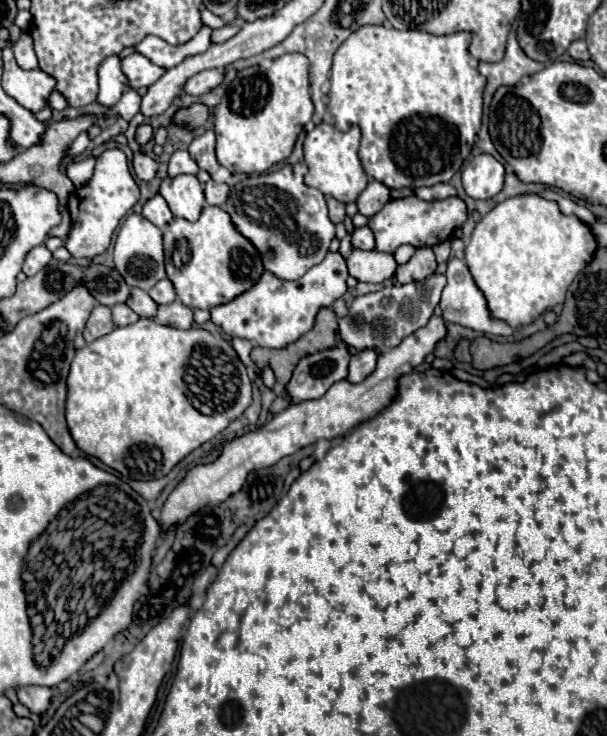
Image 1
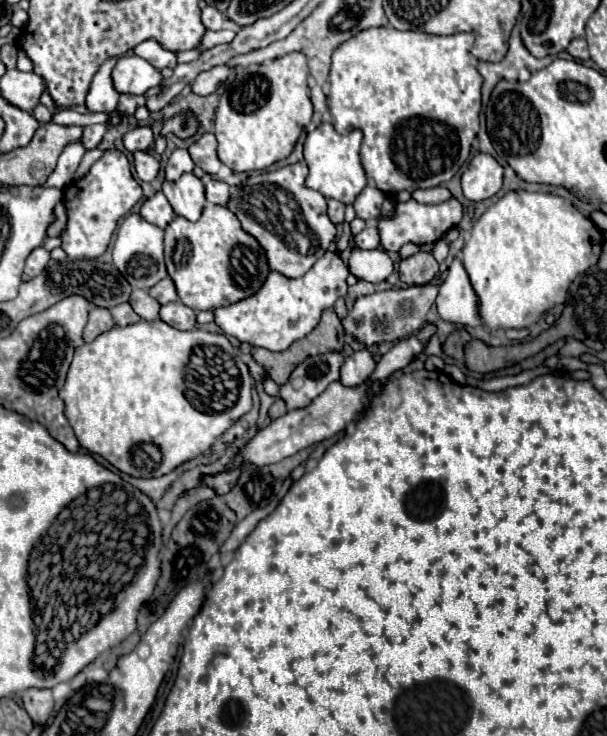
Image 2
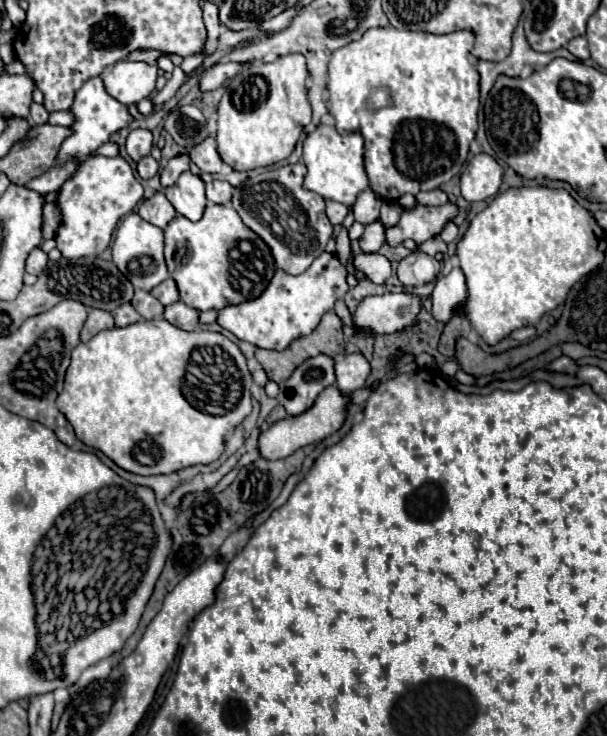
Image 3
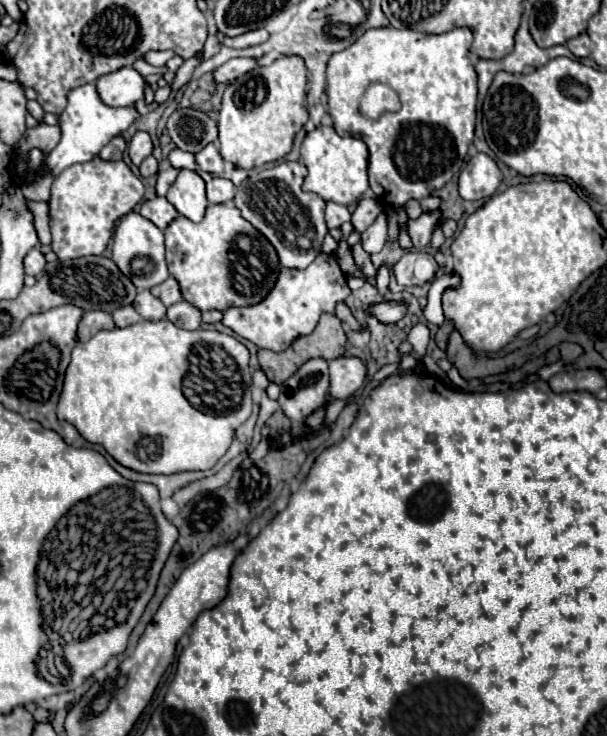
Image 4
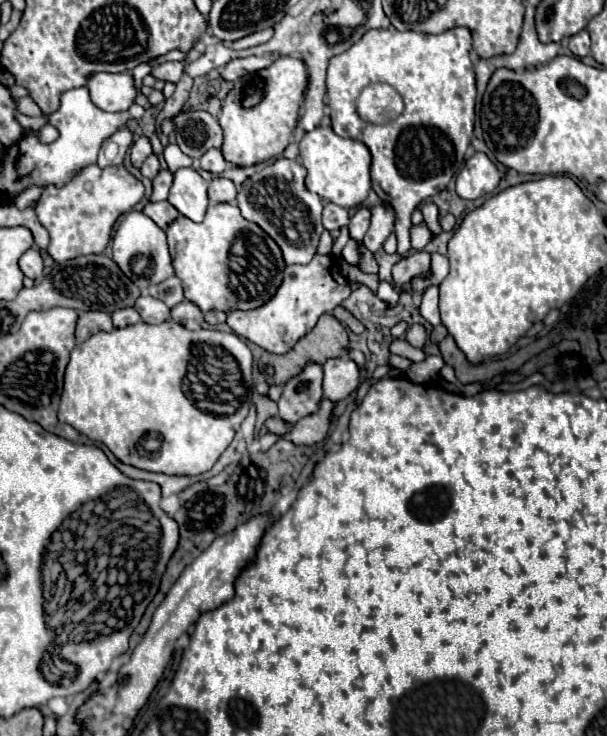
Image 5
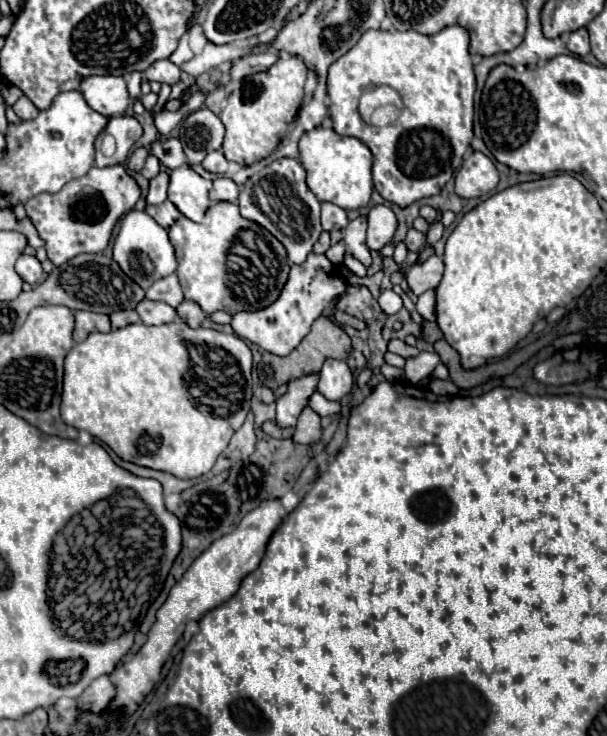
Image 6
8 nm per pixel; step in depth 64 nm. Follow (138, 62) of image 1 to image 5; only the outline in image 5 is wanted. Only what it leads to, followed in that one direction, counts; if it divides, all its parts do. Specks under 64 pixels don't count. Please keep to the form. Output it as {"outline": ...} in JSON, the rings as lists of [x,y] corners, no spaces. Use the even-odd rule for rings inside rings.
{"outline":[[[120,72],[120,74],[94,74],[88,84],[92,102],[108,112],[120,112],[128,110],[130,104],[134,104],[138,96],[138,88],[134,84],[132,74]]]}

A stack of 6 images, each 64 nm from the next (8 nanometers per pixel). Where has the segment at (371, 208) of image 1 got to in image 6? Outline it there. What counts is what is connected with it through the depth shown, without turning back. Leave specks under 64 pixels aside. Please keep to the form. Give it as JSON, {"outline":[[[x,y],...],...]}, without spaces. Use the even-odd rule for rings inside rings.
{"outline":[[[358,216],[356,220],[348,222],[344,228],[344,242],[346,252],[358,258],[364,266],[370,266],[370,250],[366,246],[366,216]]]}

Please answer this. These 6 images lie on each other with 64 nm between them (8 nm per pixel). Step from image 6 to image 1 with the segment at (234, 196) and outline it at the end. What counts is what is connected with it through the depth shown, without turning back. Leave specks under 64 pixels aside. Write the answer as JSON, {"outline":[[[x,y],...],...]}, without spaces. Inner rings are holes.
{"outline":[[[214,180],[206,182],[204,192],[206,192],[206,202],[210,206],[224,206],[224,202],[228,198],[228,186],[226,184],[218,184]]]}

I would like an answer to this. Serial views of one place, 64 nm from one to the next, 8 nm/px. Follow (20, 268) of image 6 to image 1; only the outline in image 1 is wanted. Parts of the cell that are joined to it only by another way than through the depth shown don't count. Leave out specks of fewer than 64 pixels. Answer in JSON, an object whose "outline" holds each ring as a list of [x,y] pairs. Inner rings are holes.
{"outline":[[[40,244],[40,246],[32,248],[32,250],[26,254],[22,272],[24,272],[26,276],[34,276],[34,274],[40,272],[42,268],[46,268],[50,260],[52,260],[52,252],[50,252],[44,244]]]}

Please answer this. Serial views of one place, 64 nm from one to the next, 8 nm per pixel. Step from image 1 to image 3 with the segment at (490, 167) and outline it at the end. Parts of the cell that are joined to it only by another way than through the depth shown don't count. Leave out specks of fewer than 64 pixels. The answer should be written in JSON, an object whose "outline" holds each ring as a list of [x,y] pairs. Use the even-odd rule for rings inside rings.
{"outline":[[[476,154],[460,176],[460,190],[468,202],[486,200],[498,192],[502,184],[502,168],[488,154]]]}

